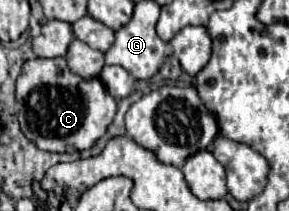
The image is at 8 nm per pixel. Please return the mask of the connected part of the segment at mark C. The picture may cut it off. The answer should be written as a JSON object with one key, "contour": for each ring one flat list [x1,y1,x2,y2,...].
{"contour":[[31,58,17,78,19,124,23,134,41,150,67,152,67,146,89,150,107,132,117,114,117,100,99,78,81,78,67,68,65,58]]}

